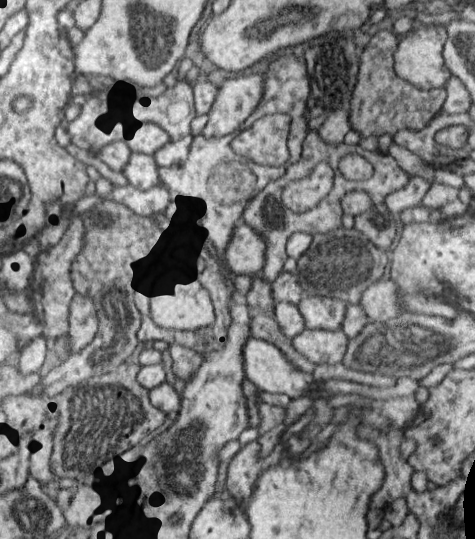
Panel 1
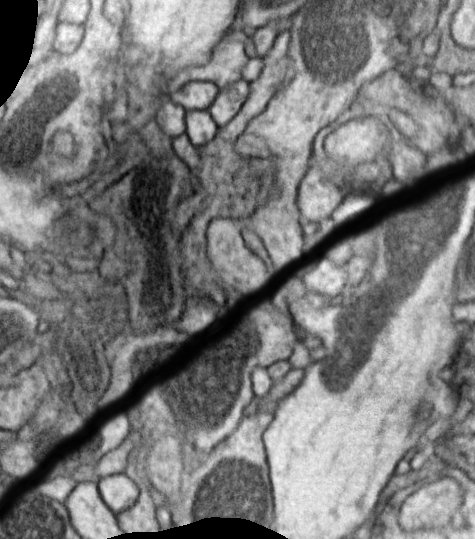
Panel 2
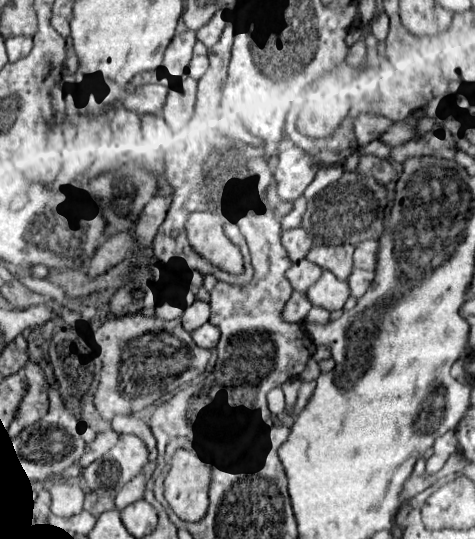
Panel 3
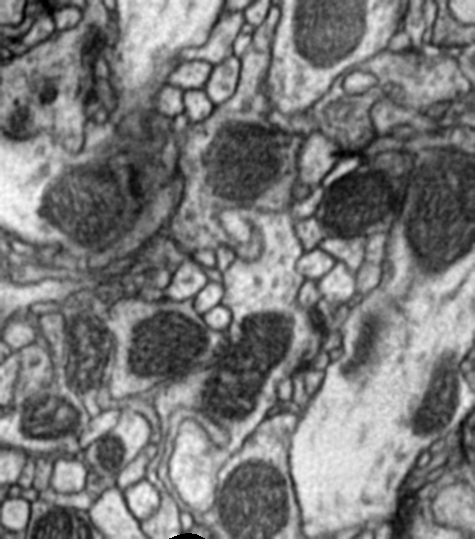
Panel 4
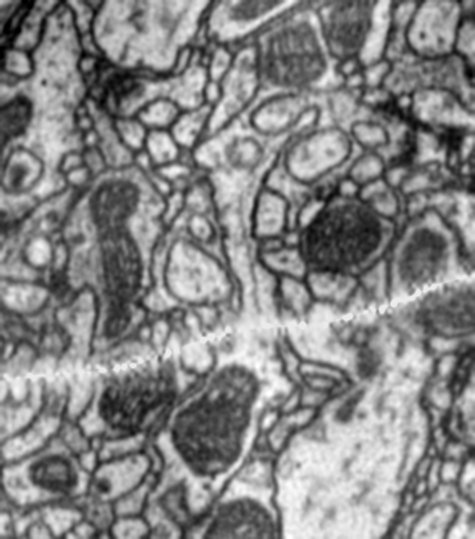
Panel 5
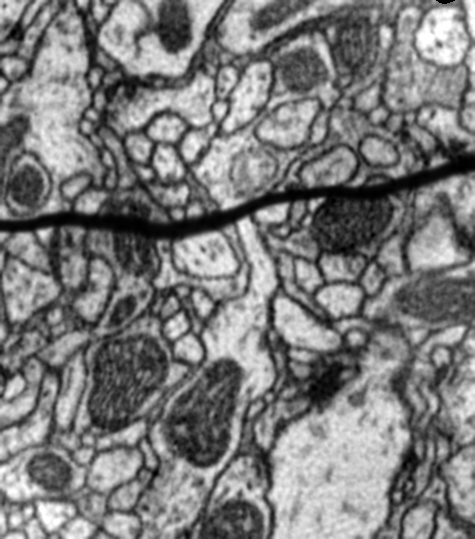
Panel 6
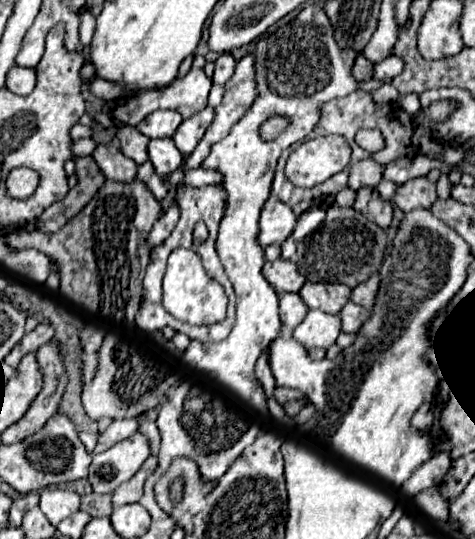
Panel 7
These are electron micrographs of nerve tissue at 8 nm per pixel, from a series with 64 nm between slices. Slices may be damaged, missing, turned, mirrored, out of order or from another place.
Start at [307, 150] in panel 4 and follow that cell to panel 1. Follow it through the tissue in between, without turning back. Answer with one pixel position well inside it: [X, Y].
[245, 255]

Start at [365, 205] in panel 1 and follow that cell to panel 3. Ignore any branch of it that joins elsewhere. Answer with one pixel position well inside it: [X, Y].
[367, 128]

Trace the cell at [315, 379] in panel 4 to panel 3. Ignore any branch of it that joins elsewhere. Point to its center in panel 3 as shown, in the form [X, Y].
[305, 393]

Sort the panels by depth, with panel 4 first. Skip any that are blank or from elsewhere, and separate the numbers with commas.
4, 3, 2, 7, 5, 6, 1

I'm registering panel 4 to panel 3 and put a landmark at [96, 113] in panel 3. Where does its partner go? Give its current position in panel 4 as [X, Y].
[139, 87]

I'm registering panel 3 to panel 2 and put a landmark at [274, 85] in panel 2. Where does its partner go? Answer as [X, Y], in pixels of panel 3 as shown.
[223, 81]

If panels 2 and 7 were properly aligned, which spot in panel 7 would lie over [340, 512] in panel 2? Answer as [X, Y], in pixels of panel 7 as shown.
[357, 521]

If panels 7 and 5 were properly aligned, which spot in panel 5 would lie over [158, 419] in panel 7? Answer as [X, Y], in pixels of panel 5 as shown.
[152, 439]

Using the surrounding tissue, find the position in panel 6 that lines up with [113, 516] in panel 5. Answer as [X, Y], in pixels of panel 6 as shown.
[104, 510]

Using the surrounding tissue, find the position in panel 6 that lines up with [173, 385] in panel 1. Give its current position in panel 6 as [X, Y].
[195, 336]

